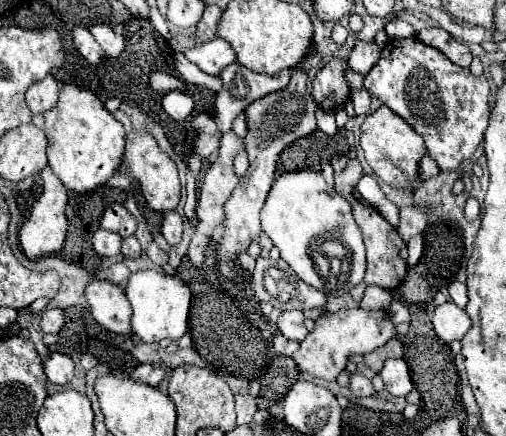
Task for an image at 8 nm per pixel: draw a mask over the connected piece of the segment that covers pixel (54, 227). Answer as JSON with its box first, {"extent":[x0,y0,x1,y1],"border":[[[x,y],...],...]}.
{"extent":[20,168,68,260],"border":[[[44,168],[44,170],[42,170],[42,182],[44,182],[42,196],[36,200],[30,218],[28,218],[28,220],[24,222],[24,226],[20,228],[20,246],[22,246],[24,254],[26,254],[30,260],[40,258],[40,256],[56,254],[56,252],[62,248],[62,244],[64,244],[66,228],[68,228],[66,214],[64,214],[66,202],[68,202],[68,194],[66,194],[64,184],[58,180],[58,176],[54,176],[54,172],[52,172],[50,168]]]}

